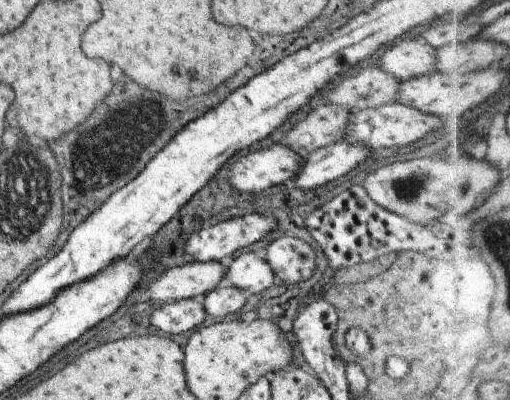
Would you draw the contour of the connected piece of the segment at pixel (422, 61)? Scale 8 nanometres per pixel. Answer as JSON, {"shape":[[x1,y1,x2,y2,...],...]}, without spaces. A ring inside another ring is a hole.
{"shape":[[424,37,404,39,389,48,380,59,380,67,400,81,437,71,437,48,432,47]]}

